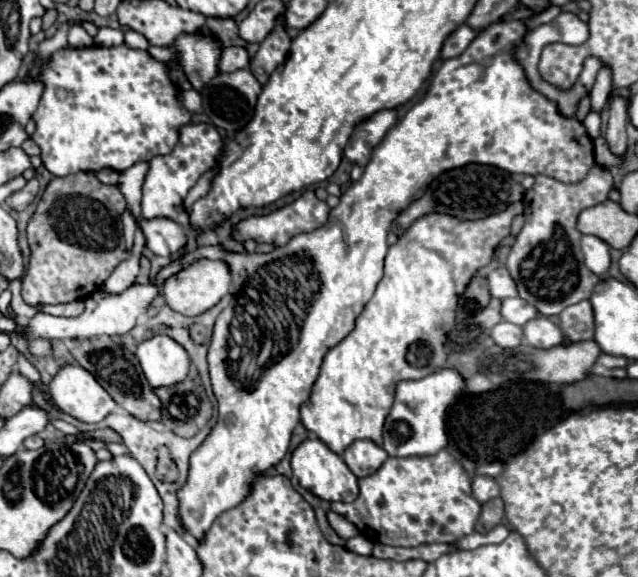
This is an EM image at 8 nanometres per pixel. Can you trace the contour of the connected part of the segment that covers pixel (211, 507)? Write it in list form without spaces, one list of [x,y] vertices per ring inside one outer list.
[[[506,21],[506,23],[492,23],[488,25],[484,31],[480,31],[480,35],[468,45],[468,49],[454,57],[454,59],[446,59],[442,61],[442,67],[438,69],[438,73],[434,75],[426,95],[422,101],[418,101],[406,115],[404,119],[400,119],[388,133],[386,137],[382,139],[382,143],[374,149],[372,153],[372,159],[368,161],[362,177],[352,183],[340,197],[340,205],[334,207],[330,211],[330,217],[328,221],[314,229],[314,231],[308,231],[308,233],[298,233],[296,237],[292,237],[284,247],[276,247],[274,251],[270,253],[234,253],[234,251],[228,251],[224,249],[222,245],[208,245],[208,247],[198,247],[194,251],[188,251],[184,253],[182,257],[170,261],[166,267],[162,267],[156,275],[154,281],[146,283],[146,285],[130,285],[124,293],[120,295],[110,295],[106,291],[94,291],[90,297],[84,299],[86,303],[86,309],[80,317],[76,319],[66,319],[66,317],[52,317],[52,315],[46,315],[46,313],[38,313],[34,319],[30,321],[24,321],[26,323],[26,339],[72,339],[72,337],[78,337],[78,339],[84,339],[84,337],[114,337],[114,335],[126,335],[138,321],[138,317],[142,313],[148,311],[148,307],[152,305],[152,301],[162,293],[162,285],[166,283],[166,277],[174,277],[174,273],[180,273],[182,269],[188,269],[194,261],[198,259],[220,259],[220,261],[226,261],[230,271],[232,271],[232,301],[230,305],[218,315],[216,323],[214,323],[214,333],[212,333],[212,341],[210,341],[210,347],[208,347],[208,369],[210,369],[210,381],[212,381],[212,393],[218,401],[218,421],[214,425],[214,429],[210,431],[210,435],[204,439],[204,443],[192,453],[190,457],[190,469],[188,469],[188,479],[186,479],[186,485],[182,485],[182,489],[178,489],[178,519],[180,519],[180,525],[182,529],[186,529],[186,533],[190,533],[192,537],[196,537],[198,541],[202,541],[202,537],[206,535],[206,529],[210,529],[210,525],[214,523],[214,519],[222,513],[222,511],[228,511],[236,505],[240,505],[250,493],[252,493],[252,487],[254,487],[254,481],[258,475],[262,475],[264,471],[268,471],[270,467],[274,467],[276,463],[280,463],[288,451],[288,445],[290,445],[290,435],[292,435],[292,429],[294,425],[298,425],[300,421],[300,405],[304,401],[308,401],[310,397],[310,389],[314,387],[314,381],[318,379],[318,373],[320,373],[320,367],[322,367],[322,359],[324,355],[334,347],[338,345],[338,341],[342,341],[342,337],[346,337],[346,333],[350,333],[350,329],[354,329],[354,321],[358,319],[358,313],[362,313],[364,305],[370,301],[378,281],[382,279],[384,275],[384,257],[388,253],[388,231],[390,231],[390,225],[392,221],[398,217],[398,213],[402,213],[402,209],[406,209],[406,205],[410,205],[410,201],[416,201],[418,197],[422,197],[422,193],[428,189],[430,181],[434,181],[434,177],[440,177],[442,173],[446,173],[446,169],[458,169],[462,165],[470,165],[470,163],[478,163],[478,165],[494,165],[498,169],[506,169],[508,173],[518,173],[518,175],[548,175],[552,179],[558,179],[562,183],[576,183],[580,179],[586,177],[588,169],[594,165],[594,147],[592,147],[592,139],[588,137],[586,129],[582,123],[578,123],[576,119],[566,119],[566,117],[560,117],[558,111],[556,111],[556,103],[548,101],[546,97],[542,97],[538,91],[534,91],[526,77],[524,77],[524,71],[522,67],[512,59],[512,47],[518,47],[522,43],[526,35],[526,27],[522,21]]]

